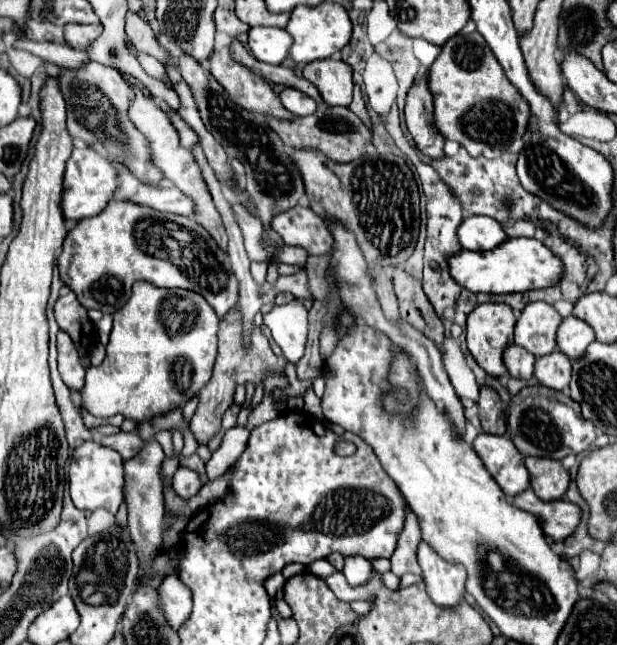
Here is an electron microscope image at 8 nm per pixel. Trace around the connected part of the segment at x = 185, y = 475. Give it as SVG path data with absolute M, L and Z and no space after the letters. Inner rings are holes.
M178 467L172 487L176 489L176 495L180 495L182 499L192 499L200 491L202 483L200 483L196 471L192 471L188 467Z

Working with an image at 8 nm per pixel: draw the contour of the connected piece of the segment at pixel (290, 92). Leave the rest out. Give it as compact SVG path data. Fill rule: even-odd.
M286 87L286 89L282 91L280 101L282 101L282 105L284 105L290 113L300 115L300 117L304 117L304 115L312 115L312 113L316 111L316 107L318 107L316 101L314 101L312 97L304 95L302 91L292 89L292 87Z

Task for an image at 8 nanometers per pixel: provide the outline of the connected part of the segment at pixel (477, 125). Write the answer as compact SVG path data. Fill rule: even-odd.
M480 33L456 35L430 65L430 91L434 95L436 127L446 139L458 141L472 157L482 155L484 149L506 149L514 139L520 139L528 129L530 107L516 91L490 47Z

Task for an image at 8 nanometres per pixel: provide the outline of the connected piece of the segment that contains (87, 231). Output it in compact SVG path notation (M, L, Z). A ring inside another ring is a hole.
M112 199L100 215L82 219L68 231L58 269L62 281L86 309L98 309L108 315L128 303L134 281L196 291L214 307L220 319L238 305L238 279L230 269L230 259L200 223L120 199ZM106 277L108 281L102 281Z

